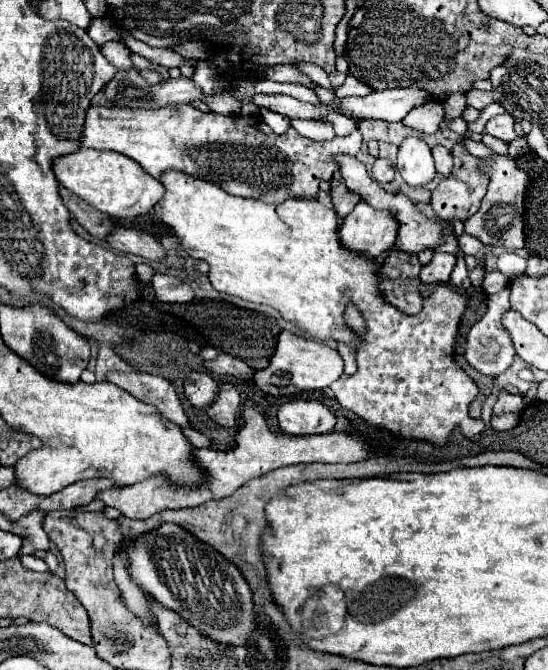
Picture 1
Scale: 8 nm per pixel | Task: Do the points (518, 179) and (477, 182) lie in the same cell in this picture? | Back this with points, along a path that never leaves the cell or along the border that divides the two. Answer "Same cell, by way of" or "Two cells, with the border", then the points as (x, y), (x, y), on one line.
Two cells, with the border (464, 222), (479, 210), (481, 201), (489, 188), (490, 175), (483, 169), (484, 158)

